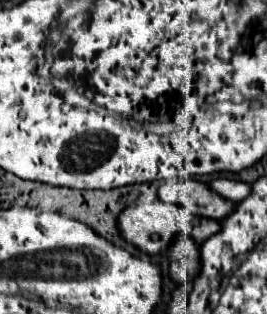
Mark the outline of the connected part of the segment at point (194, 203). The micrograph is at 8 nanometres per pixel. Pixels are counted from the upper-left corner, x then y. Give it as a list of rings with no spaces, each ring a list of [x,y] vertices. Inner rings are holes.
[[[171,180],[165,188],[159,188],[159,200],[175,202],[185,206],[195,216],[207,216],[215,220],[223,220],[233,212],[235,202],[225,202],[225,198],[217,198],[207,184],[197,180]]]

